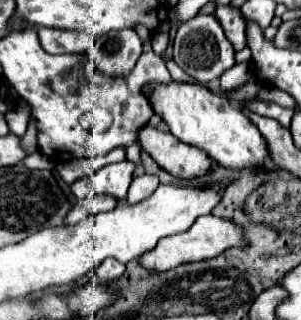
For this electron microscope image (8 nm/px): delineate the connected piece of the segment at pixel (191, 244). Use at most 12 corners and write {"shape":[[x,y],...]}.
{"shape":[[215,215],[141,255],[149,271],[213,259],[243,245],[241,229]]}

